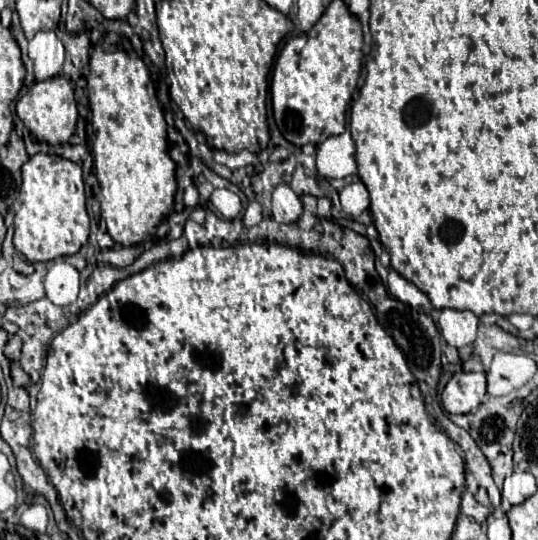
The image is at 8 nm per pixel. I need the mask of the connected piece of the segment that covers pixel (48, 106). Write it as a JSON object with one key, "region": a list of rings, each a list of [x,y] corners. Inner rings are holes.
{"region":[[[52,77],[46,81],[34,83],[26,95],[22,95],[16,103],[16,113],[26,125],[26,129],[42,143],[48,145],[62,145],[68,143],[70,137],[76,131],[76,121],[78,121],[78,109],[76,109],[76,99],[70,83],[64,77]]]}

